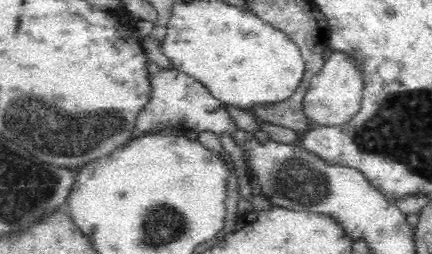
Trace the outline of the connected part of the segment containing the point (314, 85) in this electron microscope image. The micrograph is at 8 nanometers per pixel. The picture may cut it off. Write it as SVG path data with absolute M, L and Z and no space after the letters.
M335 50L329 56L329 60L325 61L321 72L310 80L302 104L304 115L312 126L339 126L345 124L345 122L351 120L352 116L355 116L356 112L359 112L363 89L363 75L354 63L354 58L344 52Z

